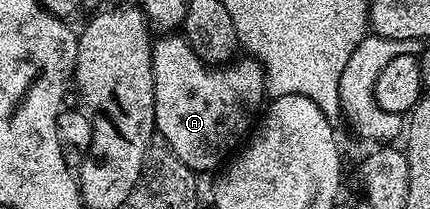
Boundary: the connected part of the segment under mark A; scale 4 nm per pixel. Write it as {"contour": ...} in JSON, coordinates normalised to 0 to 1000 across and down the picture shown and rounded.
{"contour":[[[409,153],[384,158],[372,187],[365,177],[356,196],[353,340],[363,641],[381,656],[379,694],[409,737],[414,766],[423,766],[423,785],[440,794],[449,823],[493,813],[540,713],[547,722],[579,656],[588,617],[586,579],[593,574],[595,541],[600,565],[616,502],[614,335],[593,278],[558,268],[528,306],[486,306],[470,292],[451,249],[451,230],[442,230],[437,196]]]}

